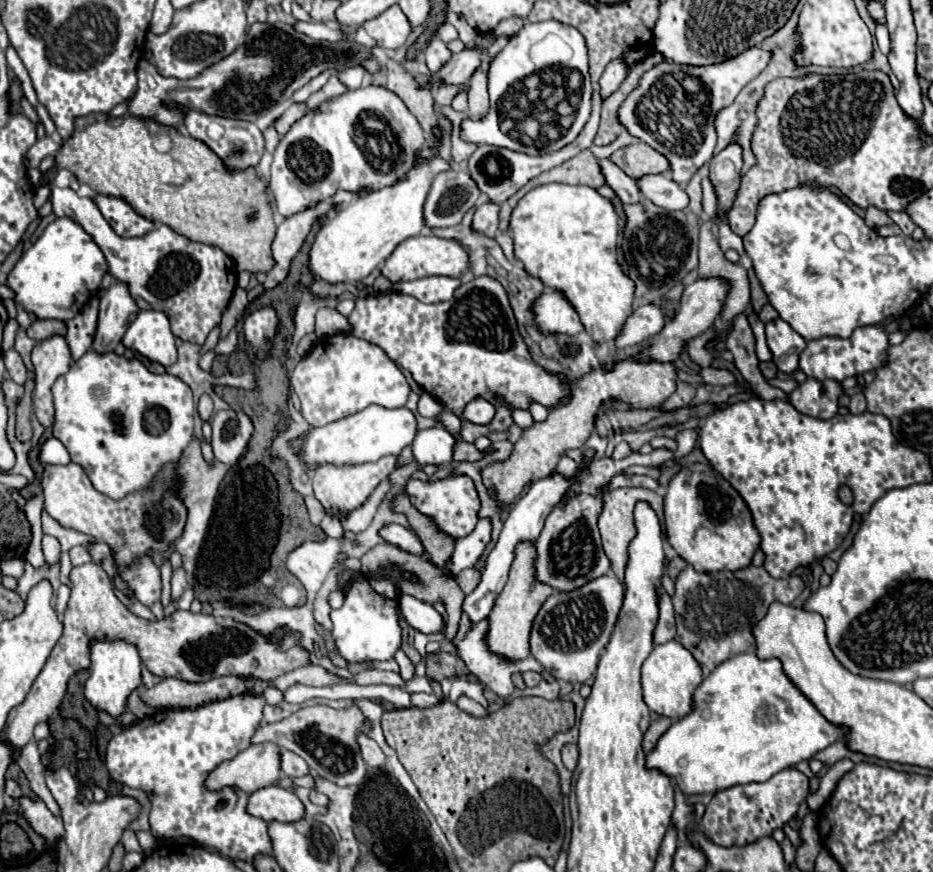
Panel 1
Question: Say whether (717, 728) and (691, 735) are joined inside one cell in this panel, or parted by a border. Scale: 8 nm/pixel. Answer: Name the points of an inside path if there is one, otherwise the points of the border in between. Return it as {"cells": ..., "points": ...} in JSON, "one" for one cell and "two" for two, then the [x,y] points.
{"cells":"one","points":[[704,733]]}

